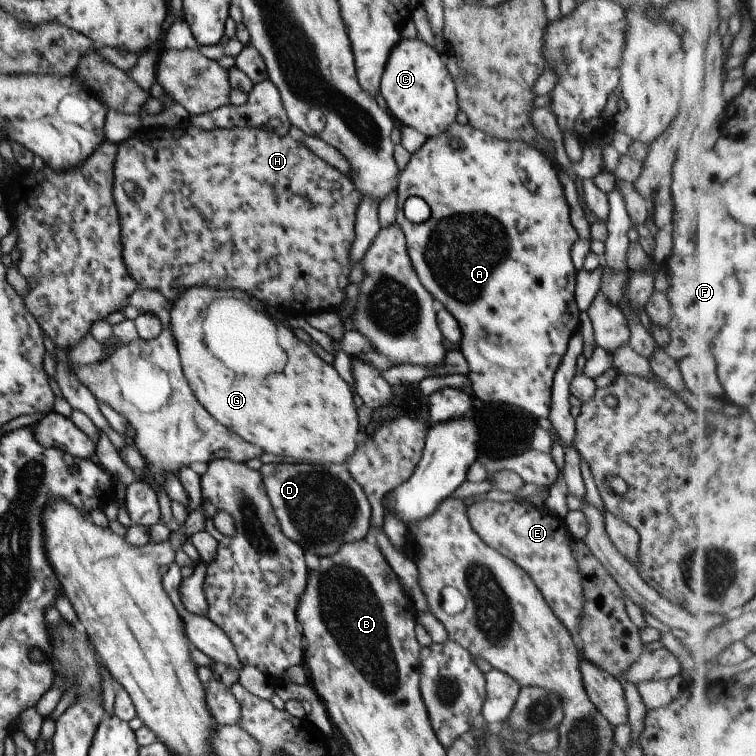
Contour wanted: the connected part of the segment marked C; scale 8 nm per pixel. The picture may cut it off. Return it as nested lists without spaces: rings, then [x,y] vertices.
[[[402,38],[392,50],[384,73],[380,93],[386,101],[391,116],[422,135],[439,136],[457,121],[459,103],[454,80],[440,56],[432,46],[418,38]]]

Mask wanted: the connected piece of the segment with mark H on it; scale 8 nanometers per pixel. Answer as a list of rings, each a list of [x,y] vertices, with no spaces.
[[[189,123],[184,128],[143,131],[116,146],[112,195],[121,227],[121,254],[125,270],[133,282],[136,282],[138,289],[159,291],[170,303],[174,303],[186,289],[195,287],[244,290],[260,302],[266,302],[266,307],[296,309],[306,316],[322,310],[337,309],[346,300],[346,288],[350,284],[348,276],[352,269],[349,252],[355,236],[355,219],[362,196],[349,176],[318,158],[303,142],[298,142],[289,135],[280,137],[273,131],[259,127],[206,131]]]

